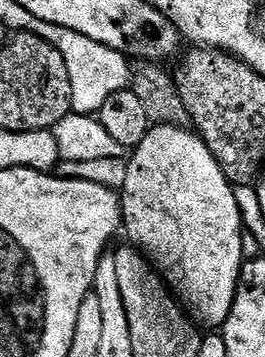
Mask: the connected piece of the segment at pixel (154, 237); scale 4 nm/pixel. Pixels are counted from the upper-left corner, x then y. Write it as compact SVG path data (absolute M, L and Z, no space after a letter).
M150 126L147 137L143 137L138 147L132 148L127 160L127 179L119 191L119 198L123 231L129 234L128 242L153 264L177 302L202 328L224 328L233 308L237 283L241 280L241 250L245 247L233 184L201 136L184 127Z

